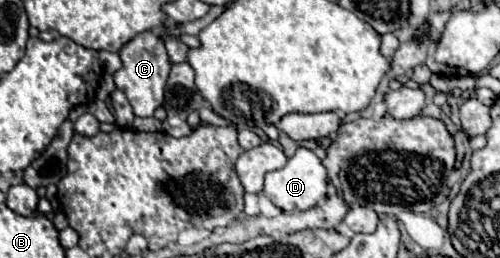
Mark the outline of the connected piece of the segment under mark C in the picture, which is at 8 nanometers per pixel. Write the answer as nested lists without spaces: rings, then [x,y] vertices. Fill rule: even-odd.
[[[153,31],[139,33],[135,39],[131,39],[121,47],[119,57],[123,61],[123,67],[113,75],[117,89],[127,95],[137,117],[153,117],[153,111],[163,103],[165,81],[171,69],[171,61],[167,57],[163,41]]]

